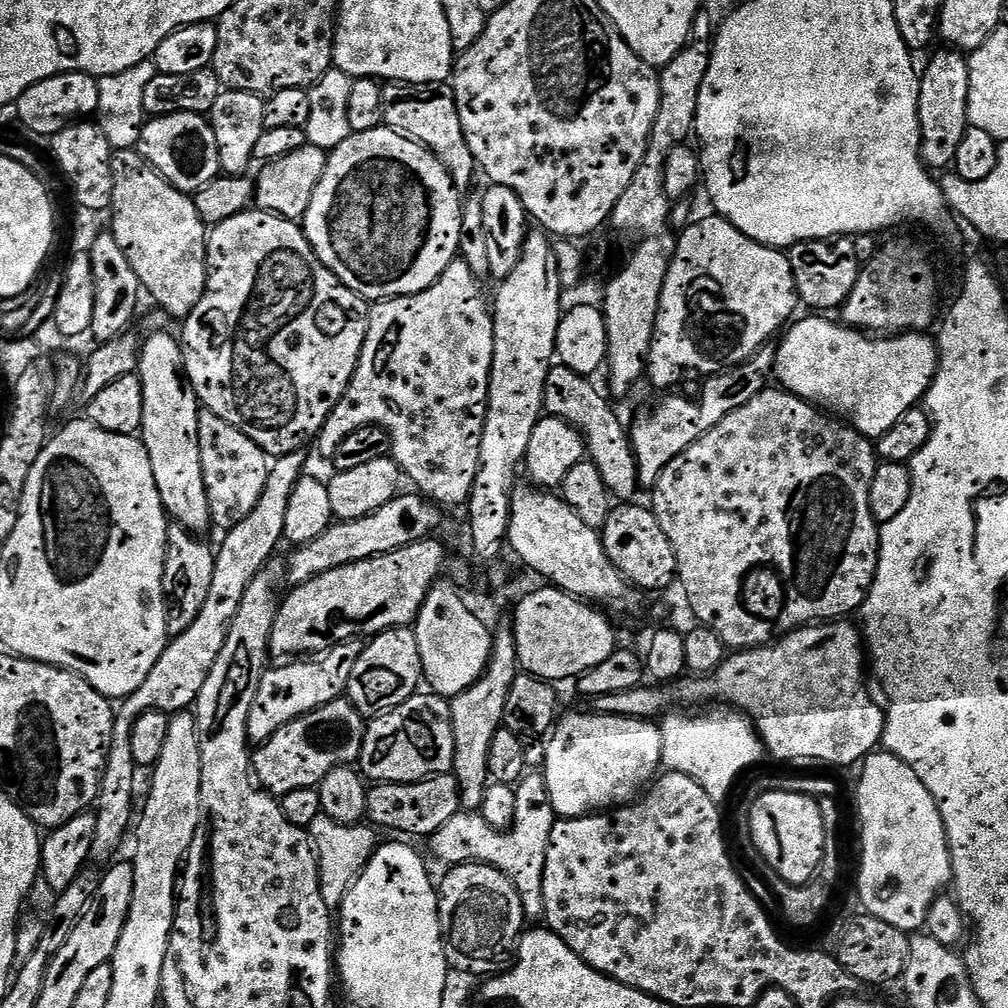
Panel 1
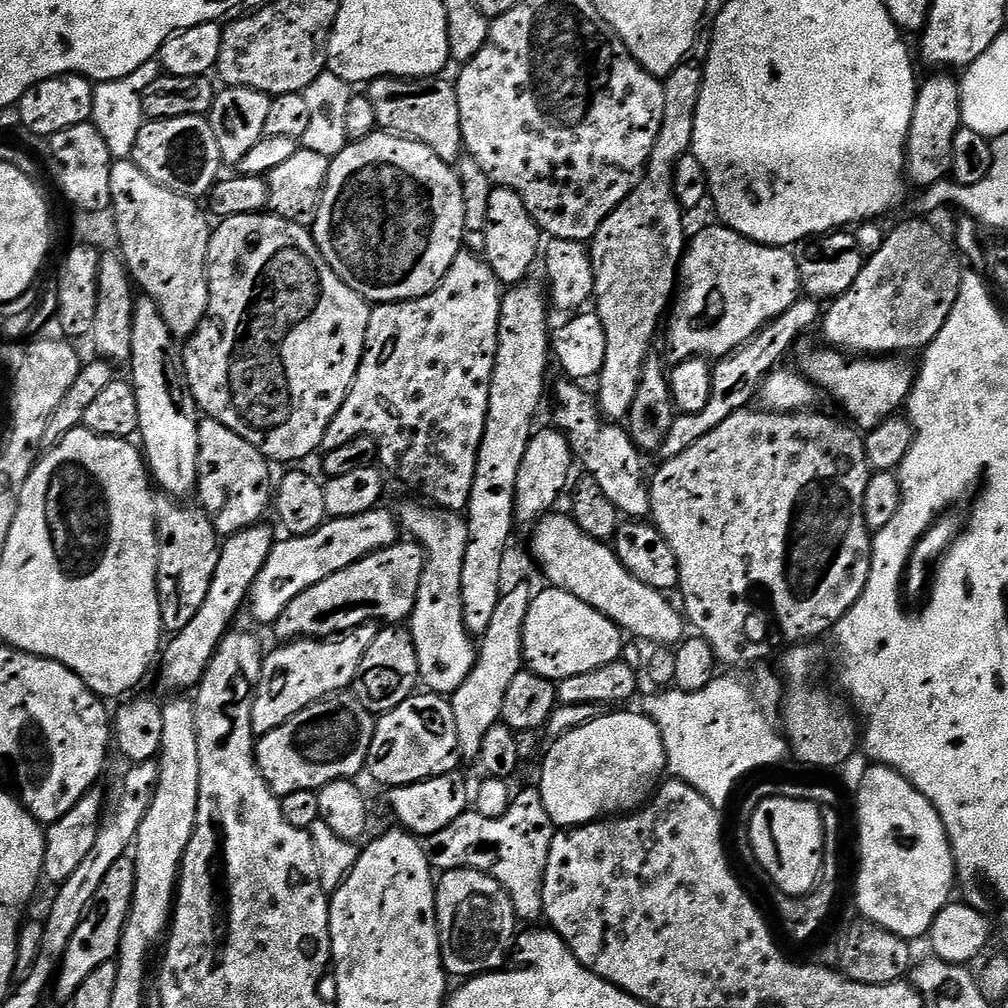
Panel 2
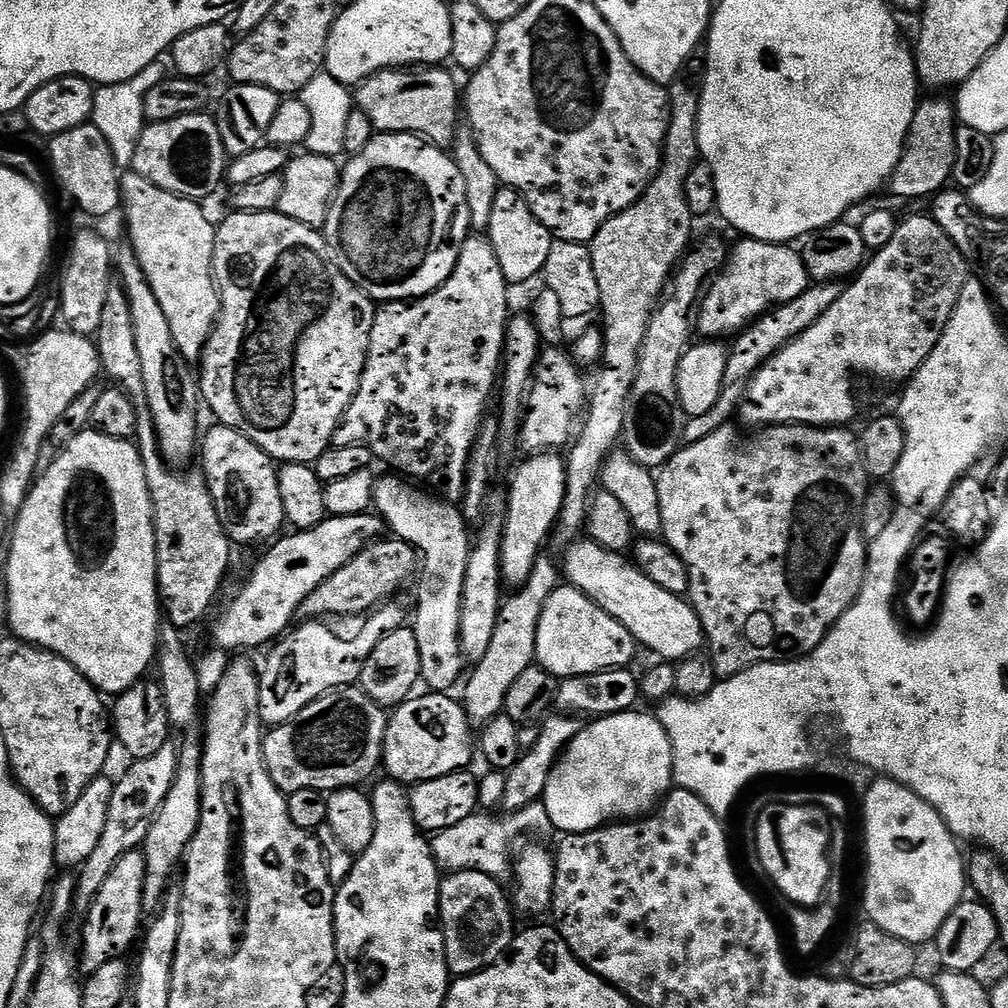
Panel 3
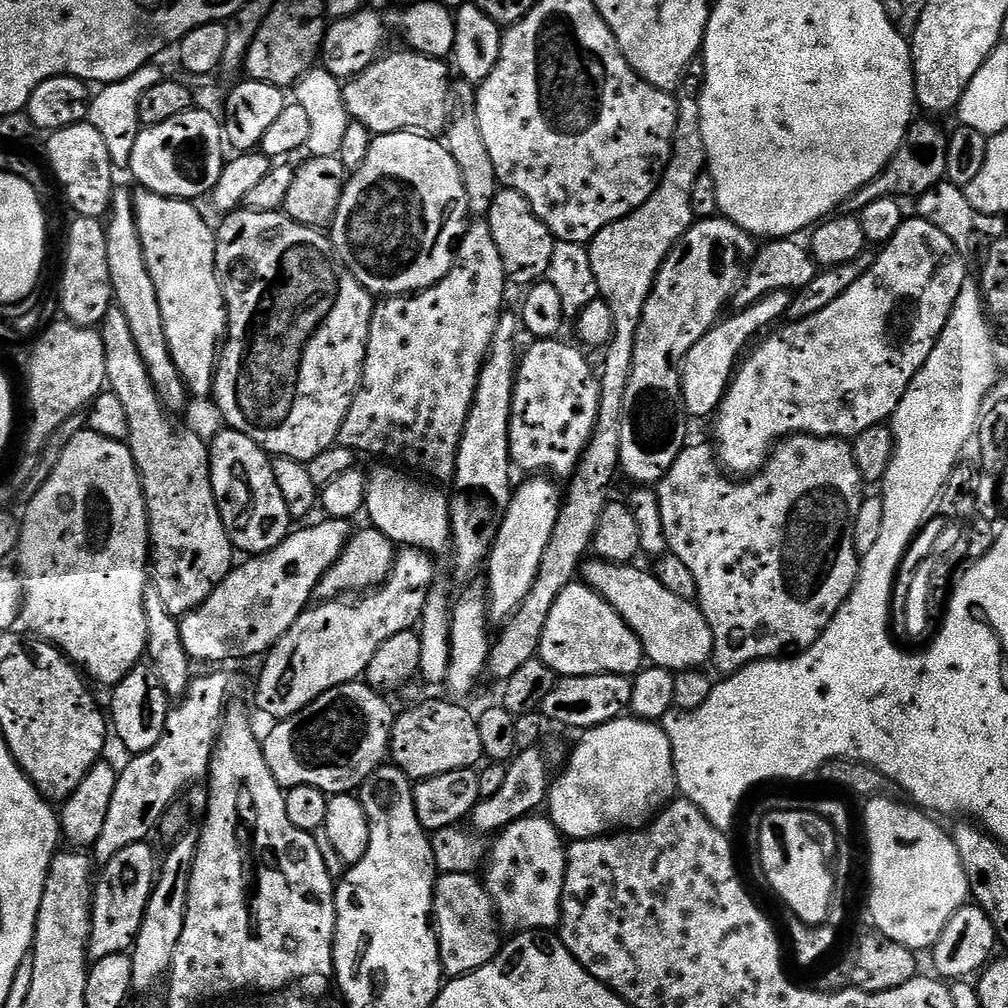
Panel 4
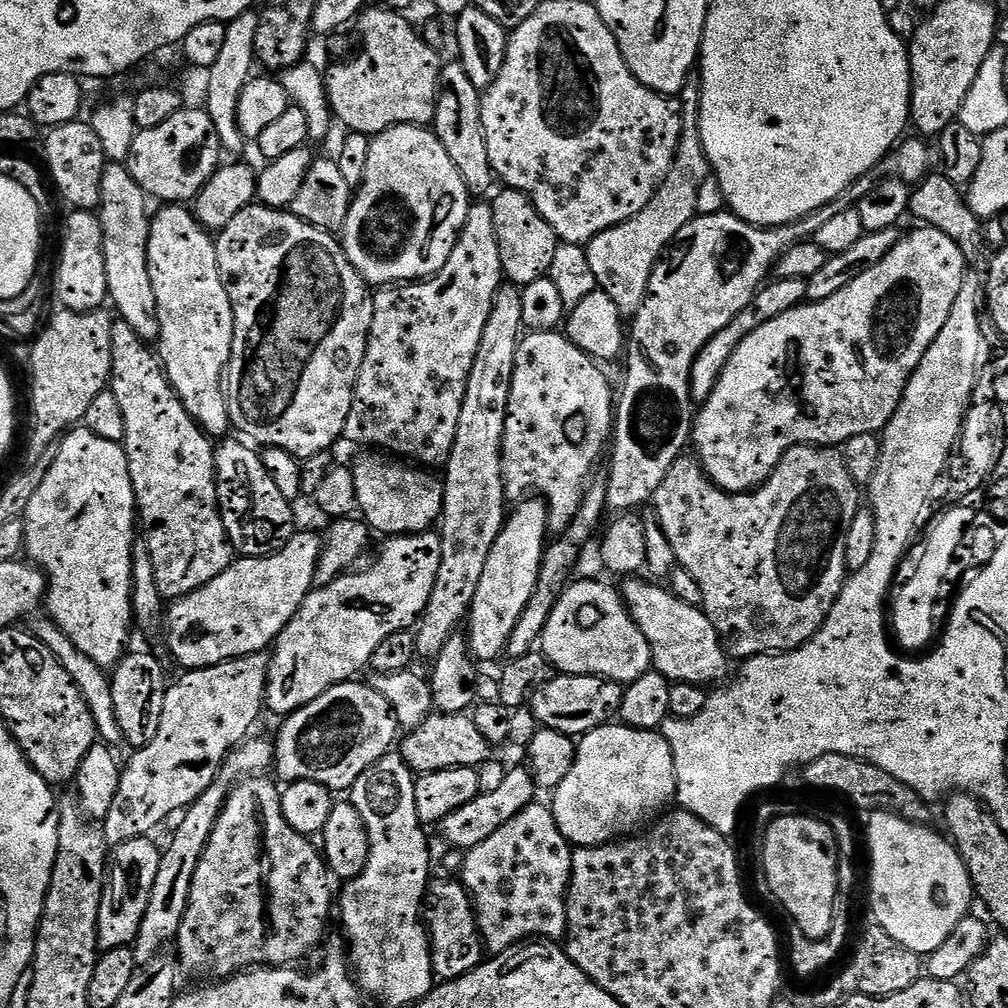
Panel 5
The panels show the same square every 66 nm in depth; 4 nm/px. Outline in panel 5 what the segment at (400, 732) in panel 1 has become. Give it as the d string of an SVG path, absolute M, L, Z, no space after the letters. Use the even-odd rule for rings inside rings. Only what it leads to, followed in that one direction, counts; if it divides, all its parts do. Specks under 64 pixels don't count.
M436 712L428 716L422 726L411 729L405 736L408 737L399 741L398 754L416 774L447 768L479 769L490 758L490 745L486 738L482 738L482 734L478 734L478 726L474 726L468 714Z

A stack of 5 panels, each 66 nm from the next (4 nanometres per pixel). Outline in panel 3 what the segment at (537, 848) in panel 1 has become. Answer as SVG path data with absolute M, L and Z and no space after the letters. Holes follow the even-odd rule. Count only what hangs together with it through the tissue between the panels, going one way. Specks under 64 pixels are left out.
M542 800L531 803L530 806L514 813L500 816L490 812L475 812L470 818L464 818L455 826L443 828L435 833L430 840L432 856L436 866L441 871L484 873L496 879L505 879L511 871L509 854L515 842L522 837L548 838L553 835L555 828L550 822L550 816ZM508 854L508 857L506 858Z

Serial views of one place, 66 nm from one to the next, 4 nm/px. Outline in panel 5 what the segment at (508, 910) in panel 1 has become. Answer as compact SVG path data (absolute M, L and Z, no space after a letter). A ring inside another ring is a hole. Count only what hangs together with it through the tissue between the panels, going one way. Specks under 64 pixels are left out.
M444 878L448 880L436 880L433 879L428 885L428 891L424 894L424 899L422 901L422 919L426 925L426 931L428 934L428 939L432 946L432 975L437 981L447 982L449 980L456 980L460 976L465 976L467 972L473 972L477 966L485 959L486 949L484 947L484 940L480 937L480 927L476 925L476 910L472 907L472 897L468 895L468 889L464 887L463 883L454 881L452 878Z

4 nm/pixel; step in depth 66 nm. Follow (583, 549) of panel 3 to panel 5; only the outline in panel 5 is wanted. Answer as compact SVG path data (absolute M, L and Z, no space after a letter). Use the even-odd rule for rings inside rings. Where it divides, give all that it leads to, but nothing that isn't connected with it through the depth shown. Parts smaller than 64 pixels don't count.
M644 578L625 579L622 595L638 630L642 630L646 642L650 642L653 669L661 672L668 681L678 684L716 686L727 681L730 657L703 607L690 606L667 587L640 579Z

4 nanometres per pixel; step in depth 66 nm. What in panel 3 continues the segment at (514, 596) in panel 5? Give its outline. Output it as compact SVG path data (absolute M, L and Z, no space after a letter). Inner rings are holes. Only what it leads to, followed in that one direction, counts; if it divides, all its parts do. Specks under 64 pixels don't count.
M555 451L543 454L532 454L527 457L528 461L516 472L512 485L506 488L508 511L504 516L504 537L502 538L502 550L500 551L500 575L505 585L519 586L530 578L530 570L534 566L537 556L541 555L544 543L548 540L552 528L557 527L562 510L562 502L566 498L566 470L568 465L563 455Z

